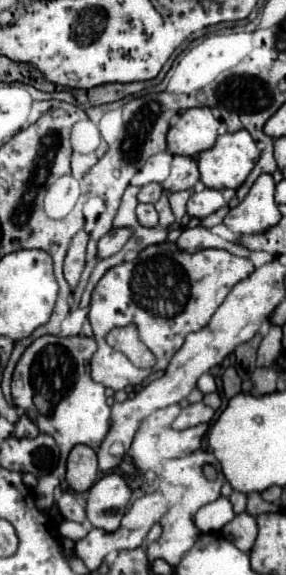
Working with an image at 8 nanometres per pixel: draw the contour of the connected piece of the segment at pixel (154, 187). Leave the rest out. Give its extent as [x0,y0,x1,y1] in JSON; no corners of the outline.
[138,183,162,203]

